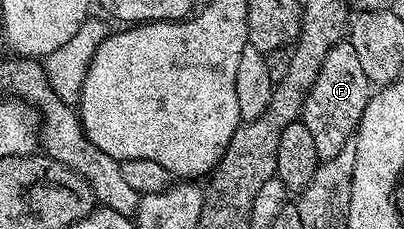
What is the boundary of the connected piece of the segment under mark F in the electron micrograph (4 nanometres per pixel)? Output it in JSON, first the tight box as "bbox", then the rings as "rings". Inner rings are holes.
{"bbox":[302,40,370,160],"rings":[[[347,40],[336,43],[330,52],[326,52],[326,60],[322,60],[322,68],[318,68],[318,76],[302,107],[302,121],[314,139],[314,149],[321,160],[349,149],[356,131],[360,129],[369,97],[370,83],[366,72],[362,72],[358,52],[354,52],[352,43]]]}

